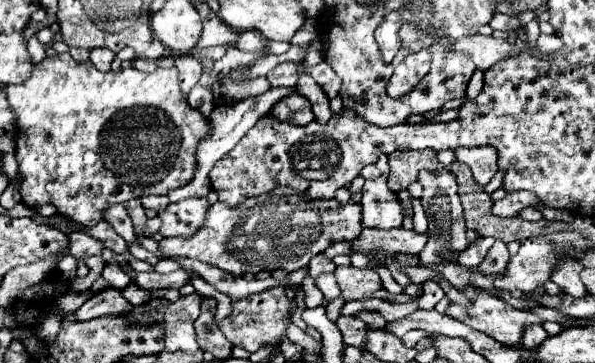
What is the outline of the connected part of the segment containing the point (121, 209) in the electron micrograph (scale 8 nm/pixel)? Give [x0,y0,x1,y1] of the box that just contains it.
[103,203,138,245]

